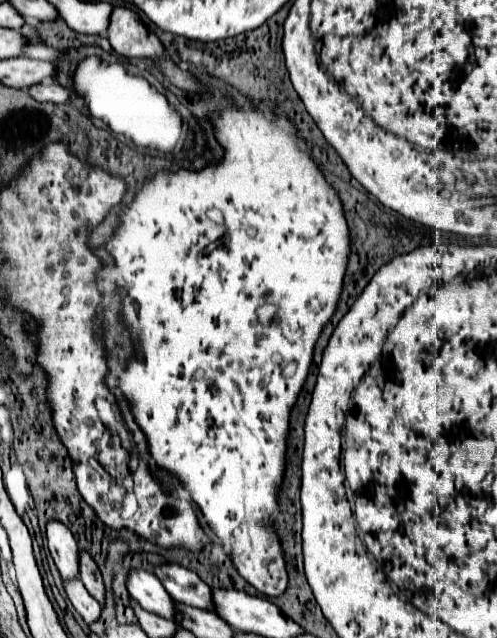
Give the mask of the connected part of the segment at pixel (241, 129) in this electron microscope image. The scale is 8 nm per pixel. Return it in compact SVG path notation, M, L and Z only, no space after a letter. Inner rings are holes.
M229 103L225 107L219 107L209 115L209 123L213 125L215 139L223 147L223 157L215 165L207 165L201 171L193 169L177 169L167 171L159 169L155 175L147 175L143 181L141 191L135 195L121 212L121 225L115 229L109 241L105 241L105 249L115 261L115 275L117 275L117 293L121 297L121 311L119 321L129 333L129 339L133 339L133 333L143 331L143 338L138 334L140 347L143 343L143 363L141 367L135 367L133 359L127 361L125 373L119 375L117 389L123 393L131 407L131 415L139 429L143 431L147 439L147 447L151 457L155 459L159 469L165 469L171 473L179 485L183 487L183 493L191 497L191 501L199 507L203 517L207 519L207 525L213 529L213 533L219 537L225 553L233 561L239 575L251 583L259 593L265 593L269 597L279 597L287 589L287 571L285 571L285 557L283 557L283 545L279 533L273 529L275 515L279 513L279 489L283 485L285 477L285 463L287 463L287 437L291 431L291 411L303 391L305 379L309 375L309 369L313 365L313 349L315 343L329 323L329 319L337 311L337 301L341 297L343 279L349 263L351 253L351 231L343 213L343 203L339 199L337 189L325 179L321 169L317 169L317 161L313 161L313 153L309 153L309 145L305 145L297 135L297 125L289 121L289 117L273 117L265 105L249 105L241 107L237 103ZM263 303L275 303L279 307L279 313L275 315L269 329L263 329L261 325L253 327L247 325L247 311L257 309ZM201 369L205 375L203 379L197 379L195 373Z

